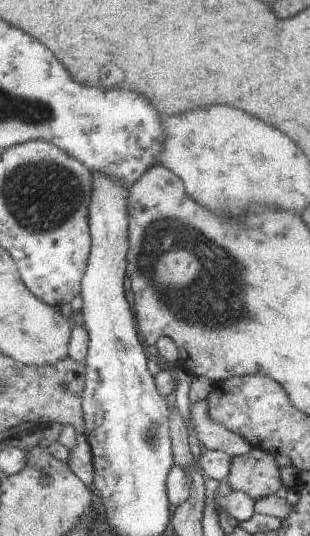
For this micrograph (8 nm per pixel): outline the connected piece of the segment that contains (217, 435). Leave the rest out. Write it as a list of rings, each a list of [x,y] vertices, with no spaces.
[[[208,400],[190,407],[190,418],[199,445],[205,450],[224,451],[231,457],[249,455],[253,451],[253,445],[244,436],[211,419]]]

